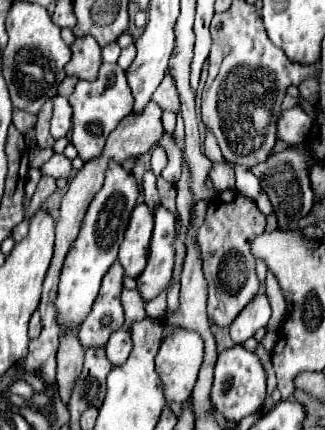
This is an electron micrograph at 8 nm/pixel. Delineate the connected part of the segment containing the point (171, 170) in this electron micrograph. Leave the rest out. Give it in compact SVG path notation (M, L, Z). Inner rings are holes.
M164 134L162 140L160 140L160 146L164 146L166 156L168 156L168 166L162 170L160 176L164 180L170 180L172 184L176 184L178 178L180 178L180 150L178 150L178 146L174 142L174 136Z

